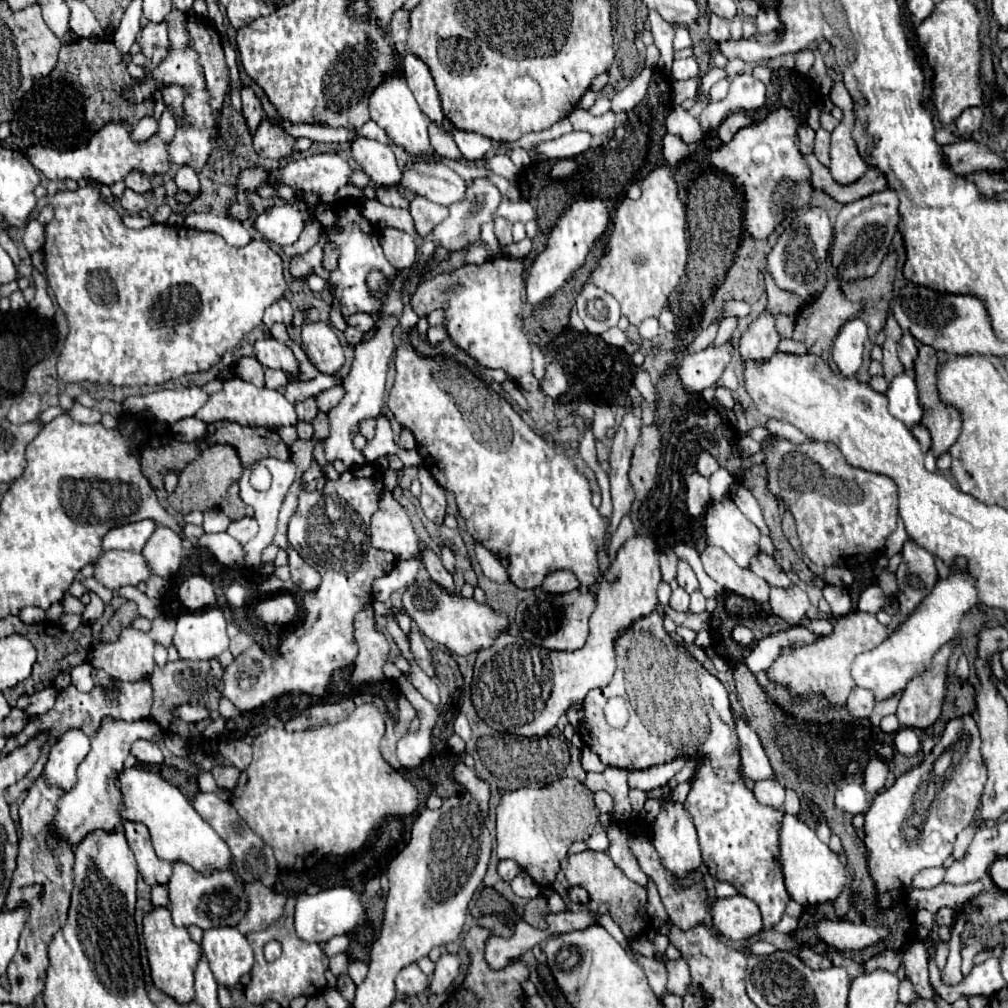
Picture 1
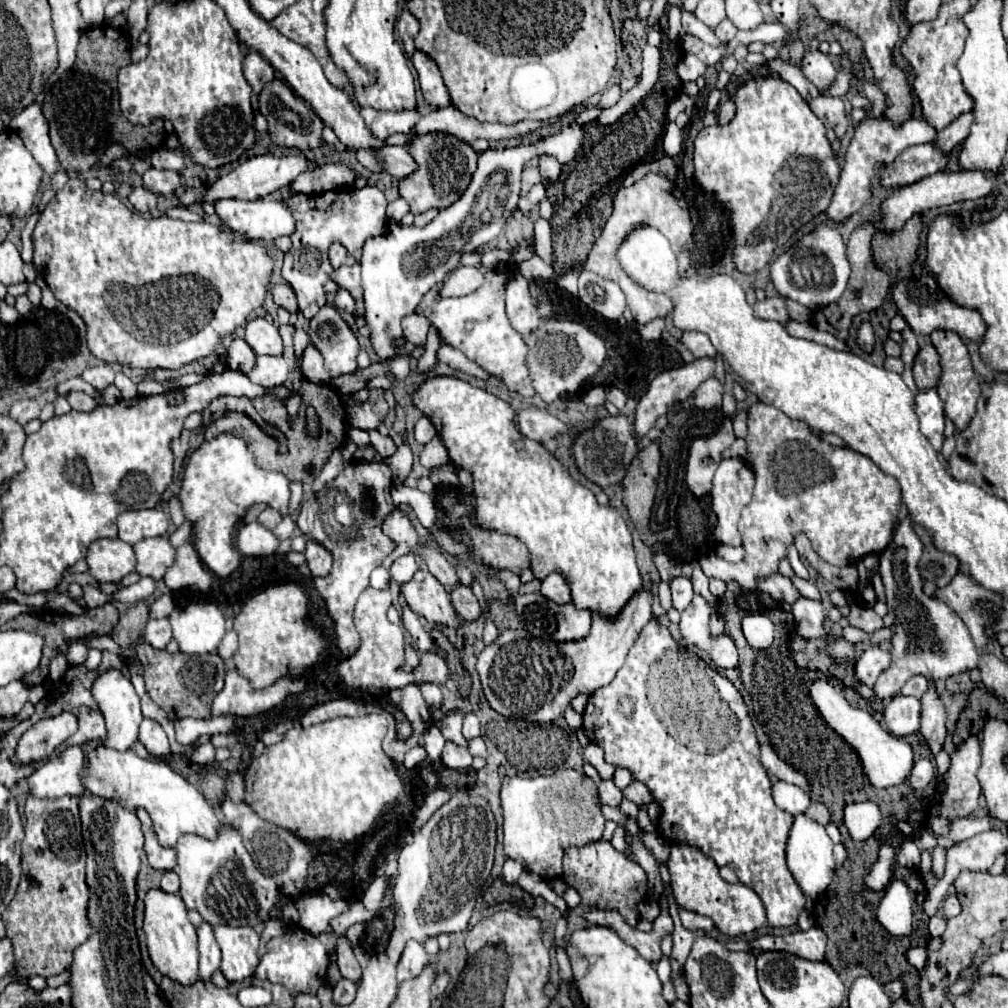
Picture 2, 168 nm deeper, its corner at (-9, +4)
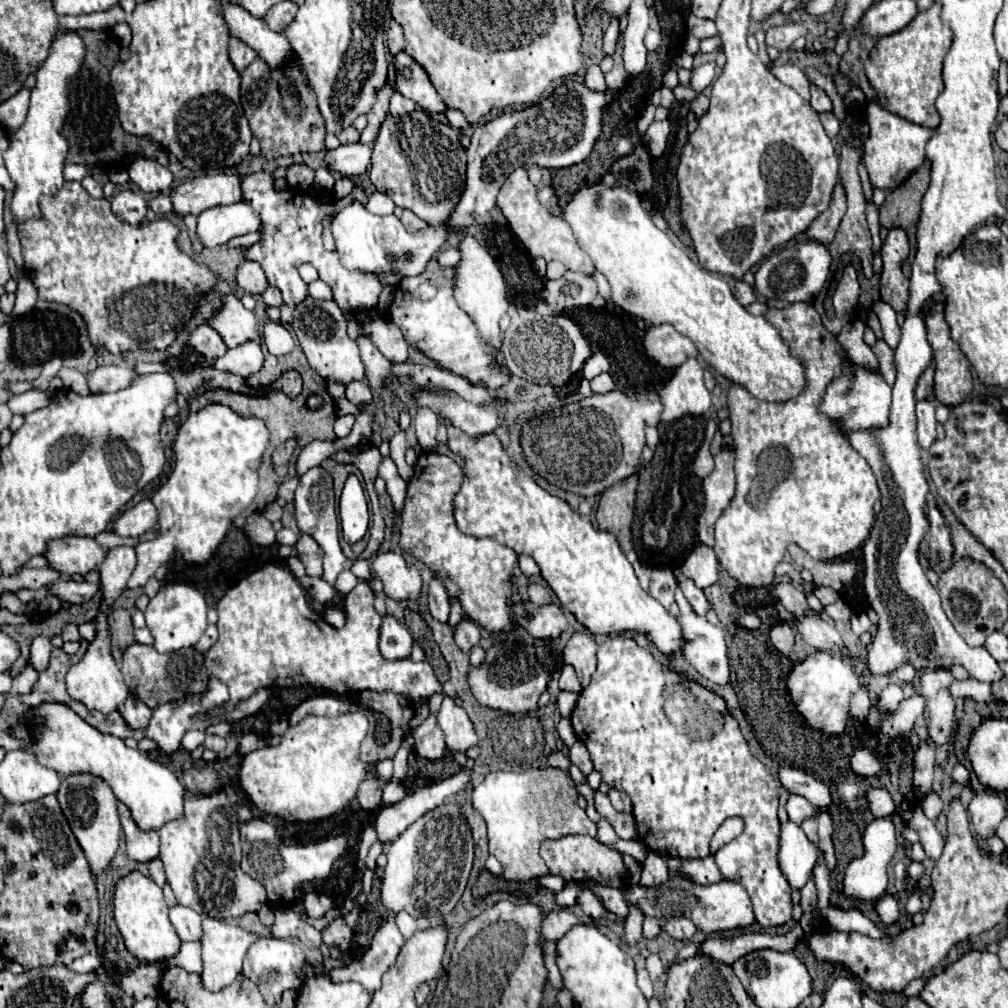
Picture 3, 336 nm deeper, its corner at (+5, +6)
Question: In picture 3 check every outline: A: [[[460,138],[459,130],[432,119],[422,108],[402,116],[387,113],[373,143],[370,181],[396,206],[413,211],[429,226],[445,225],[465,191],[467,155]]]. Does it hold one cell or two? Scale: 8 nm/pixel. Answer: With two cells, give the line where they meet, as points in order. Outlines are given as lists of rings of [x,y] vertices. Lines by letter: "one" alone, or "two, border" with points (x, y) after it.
A: one

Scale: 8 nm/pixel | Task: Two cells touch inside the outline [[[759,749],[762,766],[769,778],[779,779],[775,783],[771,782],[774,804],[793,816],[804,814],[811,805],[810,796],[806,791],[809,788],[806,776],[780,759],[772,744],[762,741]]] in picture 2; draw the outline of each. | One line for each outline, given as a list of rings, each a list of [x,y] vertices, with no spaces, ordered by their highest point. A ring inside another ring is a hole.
[[[762,741],[759,749],[762,766],[768,773],[769,778],[776,777],[776,779],[792,783],[792,785],[798,786],[805,791],[808,790],[809,784],[806,776],[802,775],[802,772],[795,771],[791,765],[785,763],[785,760],[780,759],[772,744],[763,743]]]
[[[782,780],[775,783],[771,782],[771,790],[774,804],[782,811],[787,811],[793,816],[804,814],[811,805],[807,791],[792,785],[792,783],[783,782]]]

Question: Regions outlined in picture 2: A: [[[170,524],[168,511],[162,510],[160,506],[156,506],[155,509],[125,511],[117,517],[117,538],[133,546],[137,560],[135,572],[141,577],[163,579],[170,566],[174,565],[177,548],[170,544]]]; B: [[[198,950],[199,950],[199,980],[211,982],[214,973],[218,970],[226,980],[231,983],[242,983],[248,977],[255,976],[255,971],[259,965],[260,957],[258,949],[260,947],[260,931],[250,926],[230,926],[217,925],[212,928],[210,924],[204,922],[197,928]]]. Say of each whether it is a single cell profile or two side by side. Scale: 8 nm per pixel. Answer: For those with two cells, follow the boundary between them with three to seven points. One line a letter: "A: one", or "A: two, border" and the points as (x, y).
A: two, border (167, 534), (144, 538), (132, 545)
B: two, border (213, 928), (212, 932), (220, 950), (219, 969)

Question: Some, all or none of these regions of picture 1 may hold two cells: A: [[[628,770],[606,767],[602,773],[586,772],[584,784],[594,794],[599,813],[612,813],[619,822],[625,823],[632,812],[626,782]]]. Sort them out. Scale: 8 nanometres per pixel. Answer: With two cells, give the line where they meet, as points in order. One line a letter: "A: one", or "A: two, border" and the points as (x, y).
A: two, border (594, 794), (598, 790), (604, 790), (612, 799), (612, 812)

